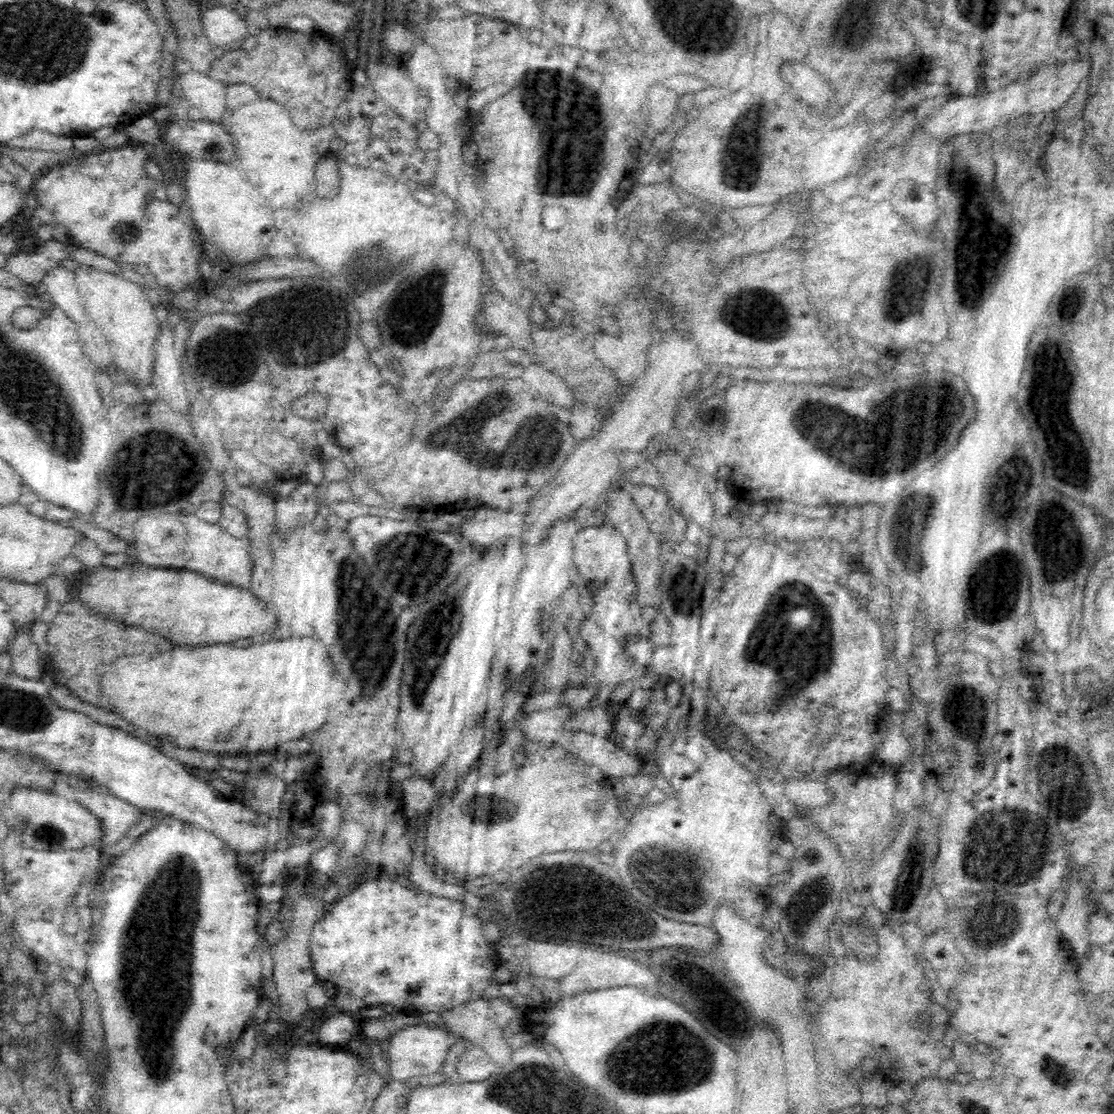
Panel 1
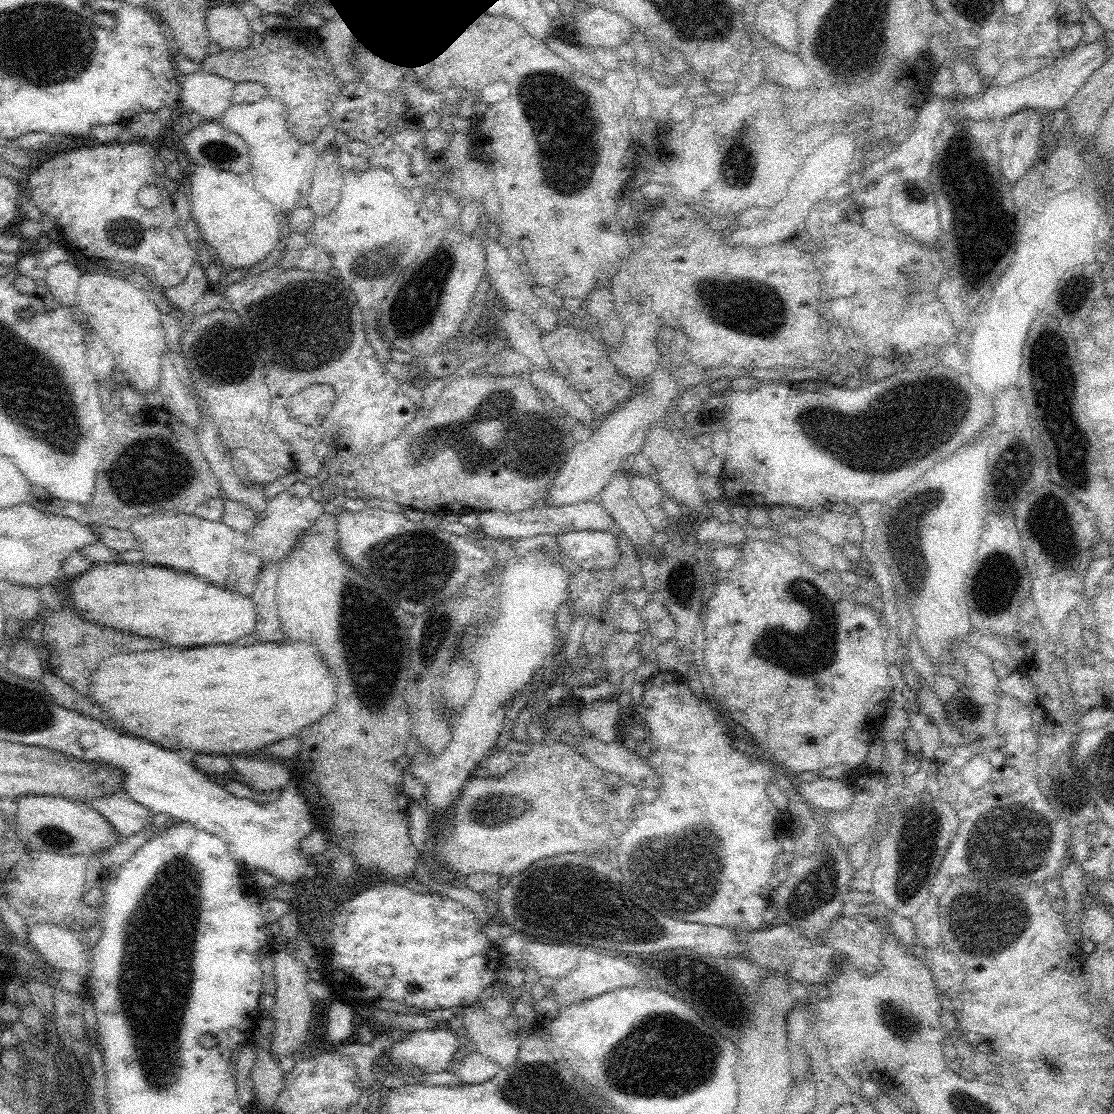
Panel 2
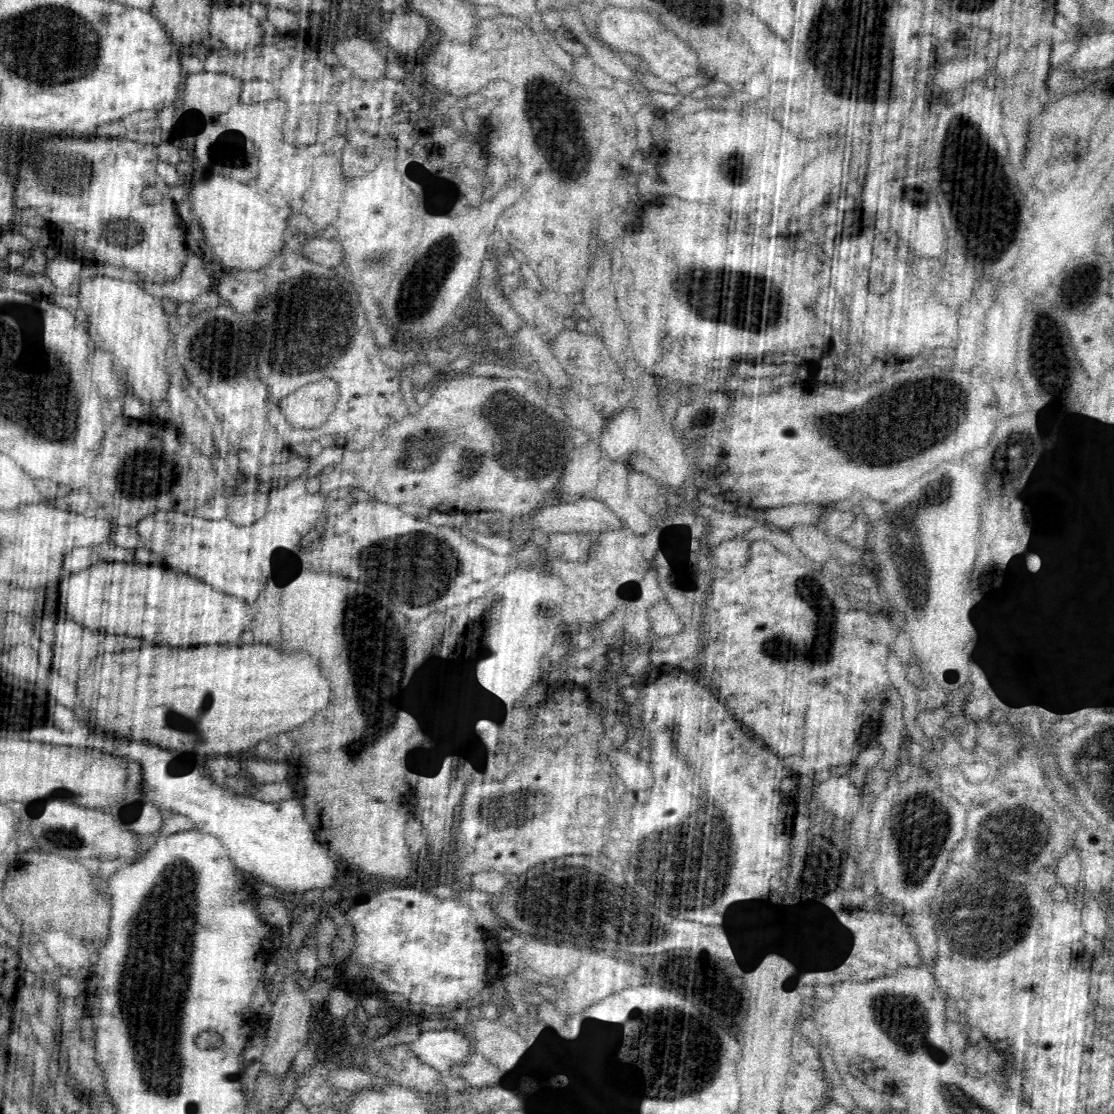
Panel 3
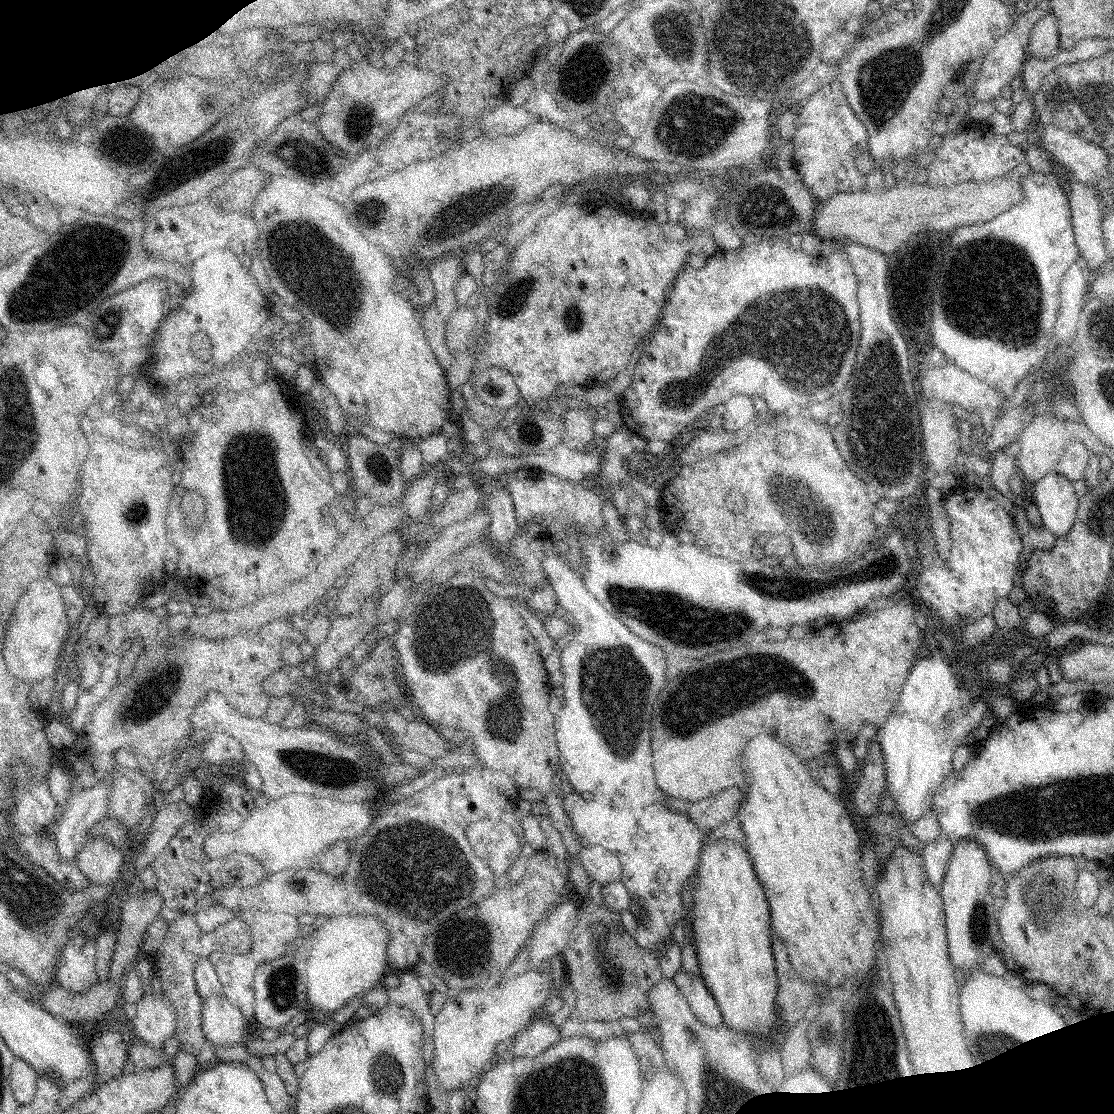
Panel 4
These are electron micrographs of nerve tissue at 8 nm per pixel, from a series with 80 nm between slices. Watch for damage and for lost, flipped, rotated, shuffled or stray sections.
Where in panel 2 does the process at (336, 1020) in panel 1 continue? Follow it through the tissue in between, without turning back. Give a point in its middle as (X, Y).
(340, 1026)

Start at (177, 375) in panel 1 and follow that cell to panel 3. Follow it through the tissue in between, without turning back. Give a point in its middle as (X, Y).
(194, 423)

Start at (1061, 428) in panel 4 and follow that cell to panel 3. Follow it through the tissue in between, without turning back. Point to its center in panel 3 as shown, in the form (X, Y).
(504, 1048)

